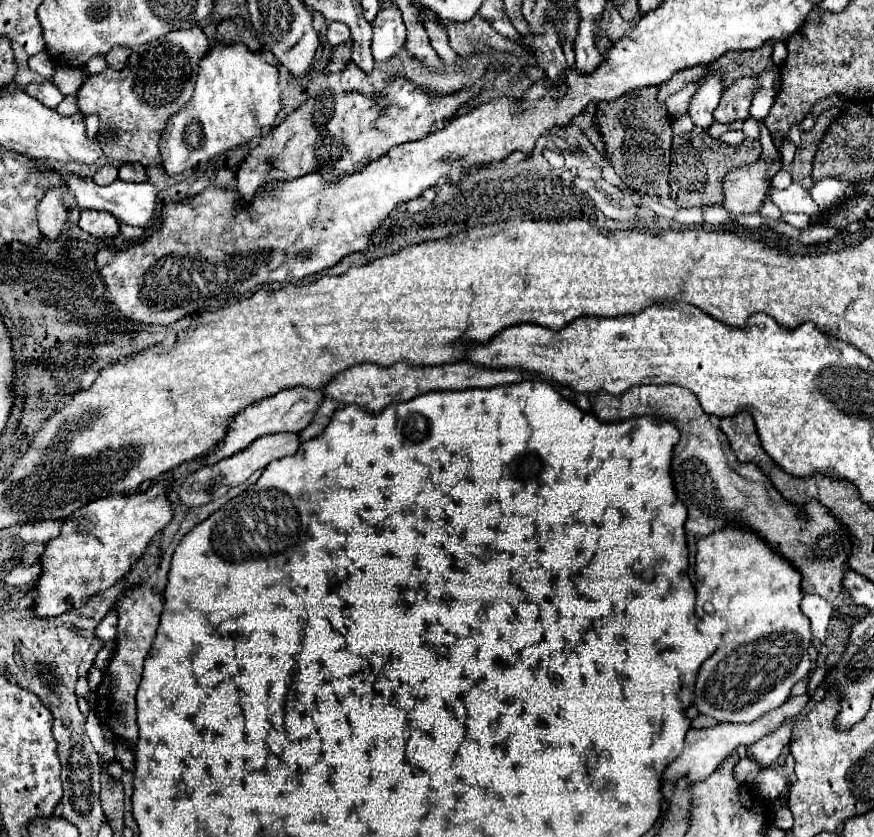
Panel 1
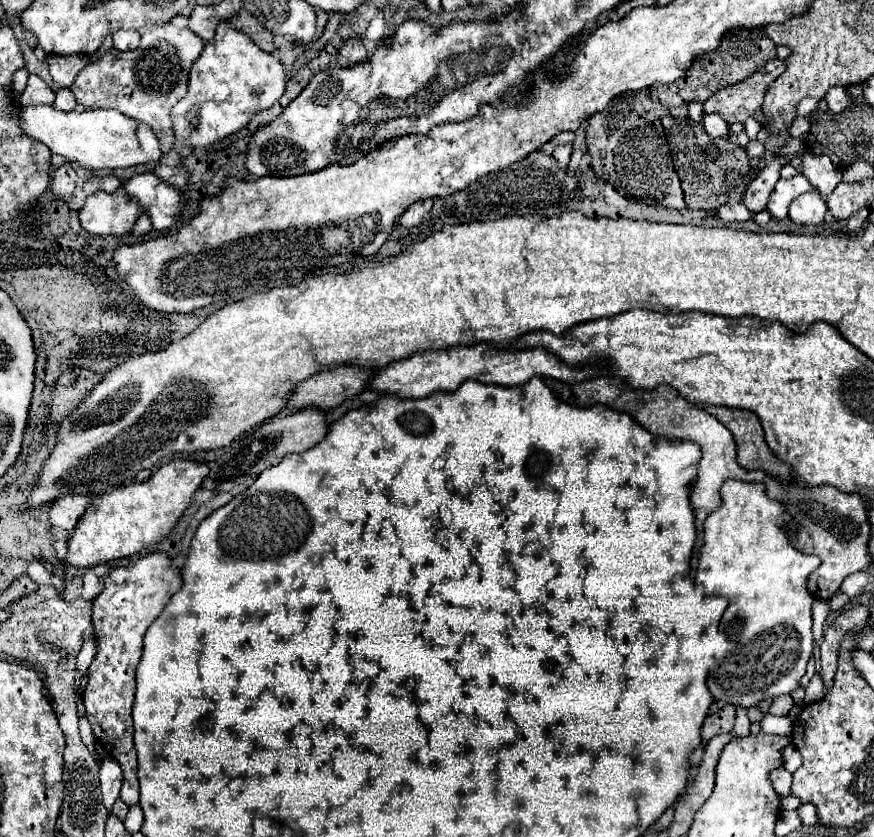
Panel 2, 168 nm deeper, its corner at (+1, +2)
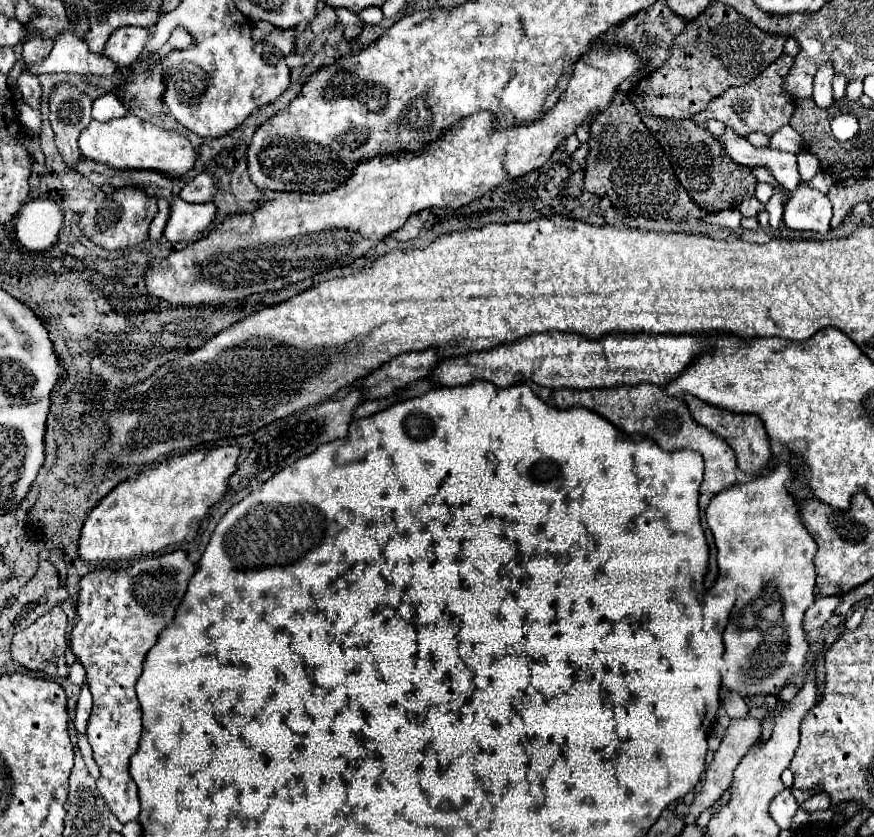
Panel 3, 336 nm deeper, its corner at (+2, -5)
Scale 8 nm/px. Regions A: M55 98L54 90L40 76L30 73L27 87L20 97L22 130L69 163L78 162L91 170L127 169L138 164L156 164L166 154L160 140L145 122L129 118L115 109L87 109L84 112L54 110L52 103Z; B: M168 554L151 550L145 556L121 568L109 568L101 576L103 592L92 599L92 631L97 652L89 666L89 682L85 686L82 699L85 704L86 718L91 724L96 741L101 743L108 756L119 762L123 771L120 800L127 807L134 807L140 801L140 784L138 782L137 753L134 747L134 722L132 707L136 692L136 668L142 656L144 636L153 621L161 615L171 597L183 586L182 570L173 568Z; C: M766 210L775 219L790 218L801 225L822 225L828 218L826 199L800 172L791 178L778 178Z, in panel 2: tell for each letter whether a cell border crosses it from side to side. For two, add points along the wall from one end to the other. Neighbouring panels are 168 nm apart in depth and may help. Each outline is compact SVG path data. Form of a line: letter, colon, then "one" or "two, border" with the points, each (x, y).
A: two, border (51, 105), (35, 104), (22, 107)
B: one
C: two, border (815, 189), (800, 193), (789, 204), (787, 210), (788, 217)

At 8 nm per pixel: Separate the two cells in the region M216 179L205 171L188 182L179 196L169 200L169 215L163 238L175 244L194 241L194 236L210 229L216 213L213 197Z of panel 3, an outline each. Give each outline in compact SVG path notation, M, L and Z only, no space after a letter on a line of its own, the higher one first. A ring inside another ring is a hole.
M205 171L198 174L195 179L188 182L180 190L179 196L187 203L201 204L213 202L213 197L217 190L216 179Z
M180 196L169 200L169 215L163 238L175 244L194 241L194 236L210 229L216 213L213 202L187 203Z

